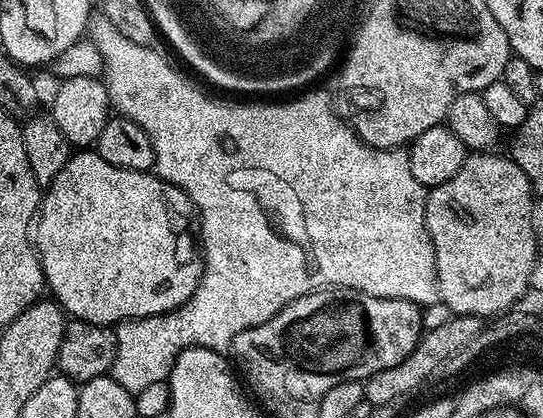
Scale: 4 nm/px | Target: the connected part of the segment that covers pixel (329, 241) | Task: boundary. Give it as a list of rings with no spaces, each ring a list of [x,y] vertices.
[[[96,16],[91,19],[90,22],[90,40],[98,48],[98,52],[102,56],[104,61],[104,68],[102,71],[102,81],[108,88],[108,100],[113,107],[116,106],[121,115],[130,120],[134,120],[136,124],[141,126],[148,136],[150,136],[150,142],[154,144],[154,156],[156,157],[156,165],[154,167],[155,173],[159,177],[163,178],[165,183],[169,187],[184,190],[184,194],[190,201],[196,205],[196,210],[200,213],[200,234],[198,230],[198,246],[202,251],[202,269],[200,272],[200,282],[196,286],[196,290],[192,293],[192,297],[188,298],[182,303],[176,310],[170,310],[167,314],[151,314],[145,318],[127,318],[125,322],[119,323],[115,327],[116,332],[116,359],[112,365],[110,375],[118,384],[122,384],[123,388],[129,390],[132,395],[142,392],[142,388],[146,388],[149,384],[155,382],[163,382],[169,377],[172,370],[172,366],[175,363],[176,358],[181,352],[186,349],[190,349],[192,346],[201,346],[202,348],[208,348],[216,351],[227,351],[231,347],[234,336],[238,336],[242,332],[246,332],[250,328],[254,328],[258,324],[266,324],[266,320],[270,320],[278,313],[279,310],[284,308],[286,304],[295,300],[298,296],[303,294],[309,294],[312,290],[323,290],[325,288],[335,288],[337,286],[347,286],[354,290],[361,290],[367,294],[373,294],[379,298],[409,298],[412,302],[427,308],[429,306],[435,306],[440,302],[440,285],[438,284],[438,276],[436,275],[436,261],[434,260],[434,248],[432,247],[432,241],[428,235],[428,229],[424,223],[424,199],[426,197],[426,187],[422,184],[418,184],[418,180],[414,180],[414,172],[410,172],[410,160],[408,159],[408,151],[404,148],[381,148],[379,146],[367,146],[356,141],[356,138],[352,137],[352,134],[345,130],[344,126],[341,126],[340,122],[336,121],[336,118],[332,117],[331,110],[328,110],[328,104],[324,101],[324,97],[316,92],[315,97],[306,96],[306,100],[300,100],[296,96],[289,97],[286,102],[223,102],[220,98],[211,98],[208,94],[203,94],[182,71],[176,66],[171,66],[162,55],[159,54],[159,49],[143,46],[142,44],[134,44],[134,40],[130,40],[124,35],[124,31],[114,25],[109,18],[103,16]]]

